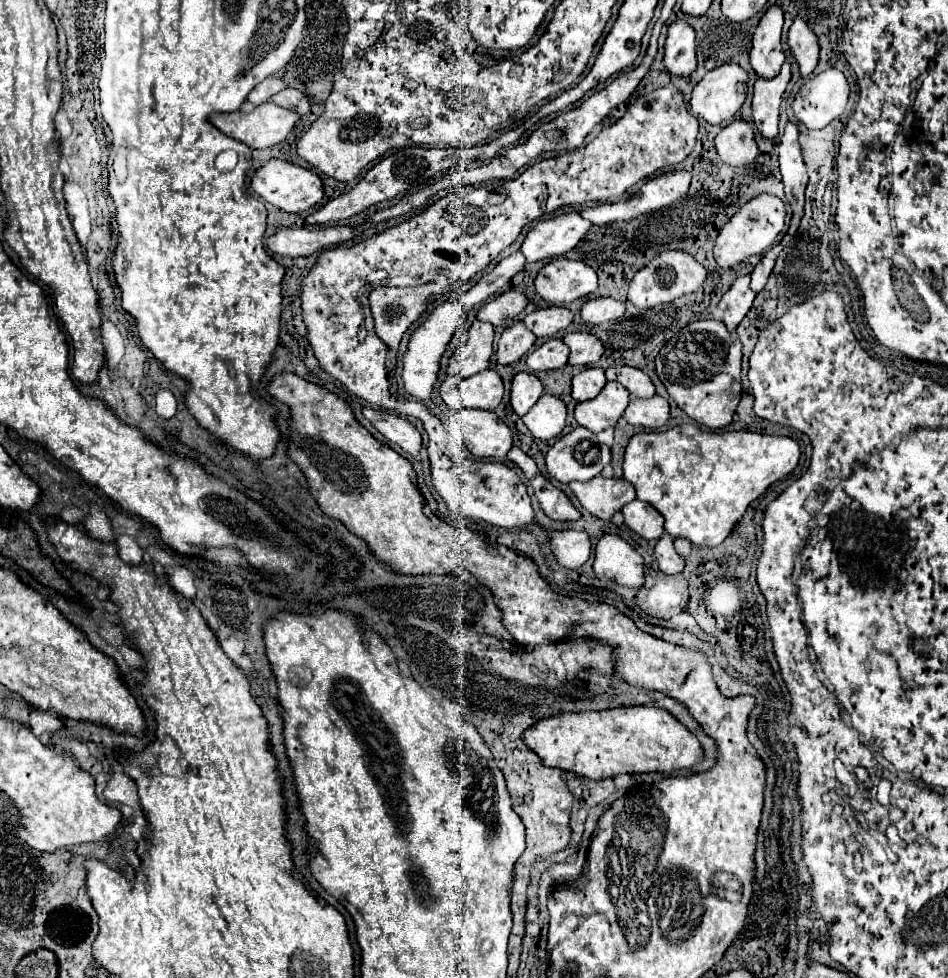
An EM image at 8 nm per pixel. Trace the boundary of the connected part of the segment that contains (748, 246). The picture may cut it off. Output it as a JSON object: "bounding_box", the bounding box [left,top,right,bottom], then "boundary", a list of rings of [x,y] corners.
{"bounding_box":[714,194,786,268],"boundary":[[[760,194],[752,198],[718,230],[718,236],[714,240],[714,260],[718,262],[720,268],[732,268],[750,256],[766,252],[768,248],[774,246],[776,236],[784,228],[784,218],[786,210],[778,196]]]}

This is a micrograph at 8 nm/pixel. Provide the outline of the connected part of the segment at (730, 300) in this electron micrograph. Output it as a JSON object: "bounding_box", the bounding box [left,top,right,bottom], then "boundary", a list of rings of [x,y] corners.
{"bounding_box":[718,274,756,332],"boundary":[[[746,274],[746,276],[738,276],[734,284],[730,286],[730,290],[720,298],[718,308],[722,310],[722,320],[730,332],[736,330],[736,326],[742,322],[742,318],[752,308],[754,296],[756,292],[752,292],[750,276]]]}

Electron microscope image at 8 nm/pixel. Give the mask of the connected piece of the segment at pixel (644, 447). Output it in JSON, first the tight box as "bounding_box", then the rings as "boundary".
{"bounding_box":[624,424,800,546],"boundary":[[[680,424],[664,432],[634,434],[624,452],[624,480],[636,488],[636,498],[654,506],[664,516],[670,536],[688,538],[696,546],[718,546],[730,536],[734,524],[744,516],[748,504],[764,490],[790,474],[800,458],[800,448],[786,436],[764,436],[754,432],[712,432],[696,424]]]}

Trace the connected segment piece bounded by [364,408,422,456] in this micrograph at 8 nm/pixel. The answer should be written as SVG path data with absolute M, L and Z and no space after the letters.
M364 408L364 416L372 422L372 426L382 436L386 436L392 444L400 446L404 452L408 452L412 456L416 456L420 452L422 434L408 420L404 420L404 418L396 416L396 414L374 410L374 408Z

